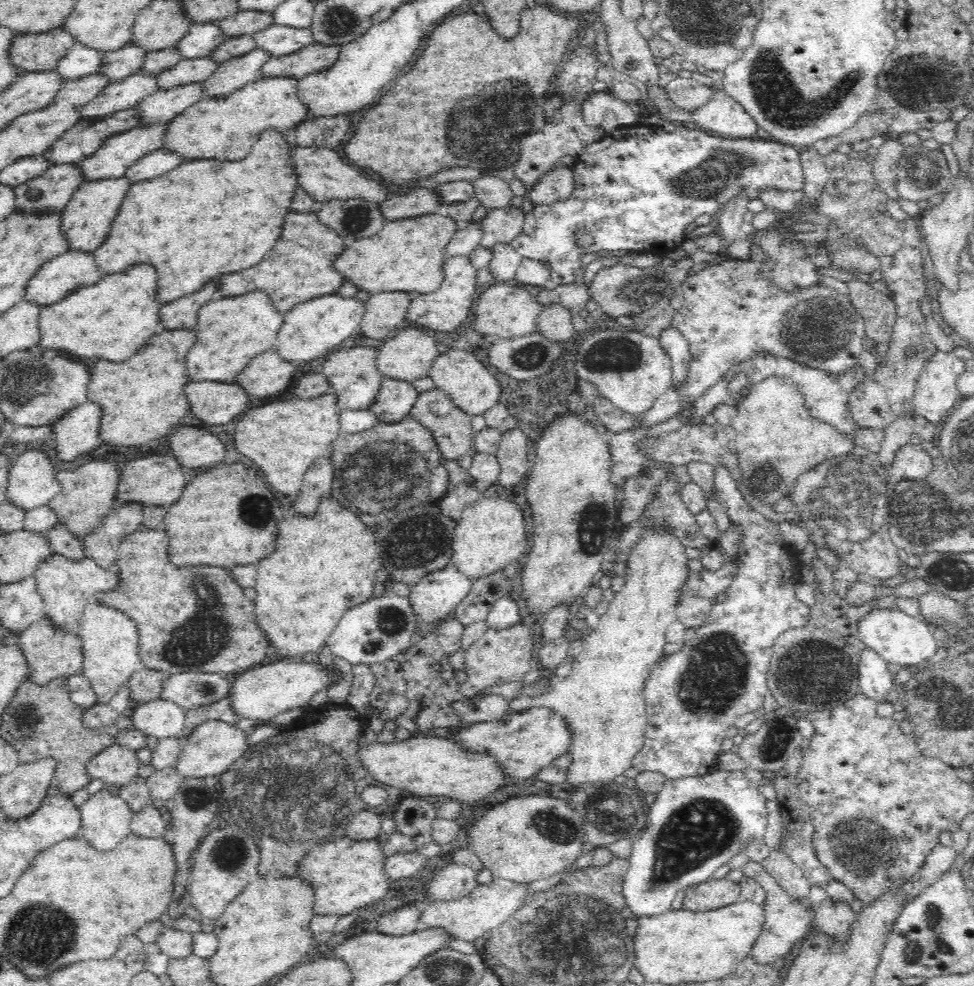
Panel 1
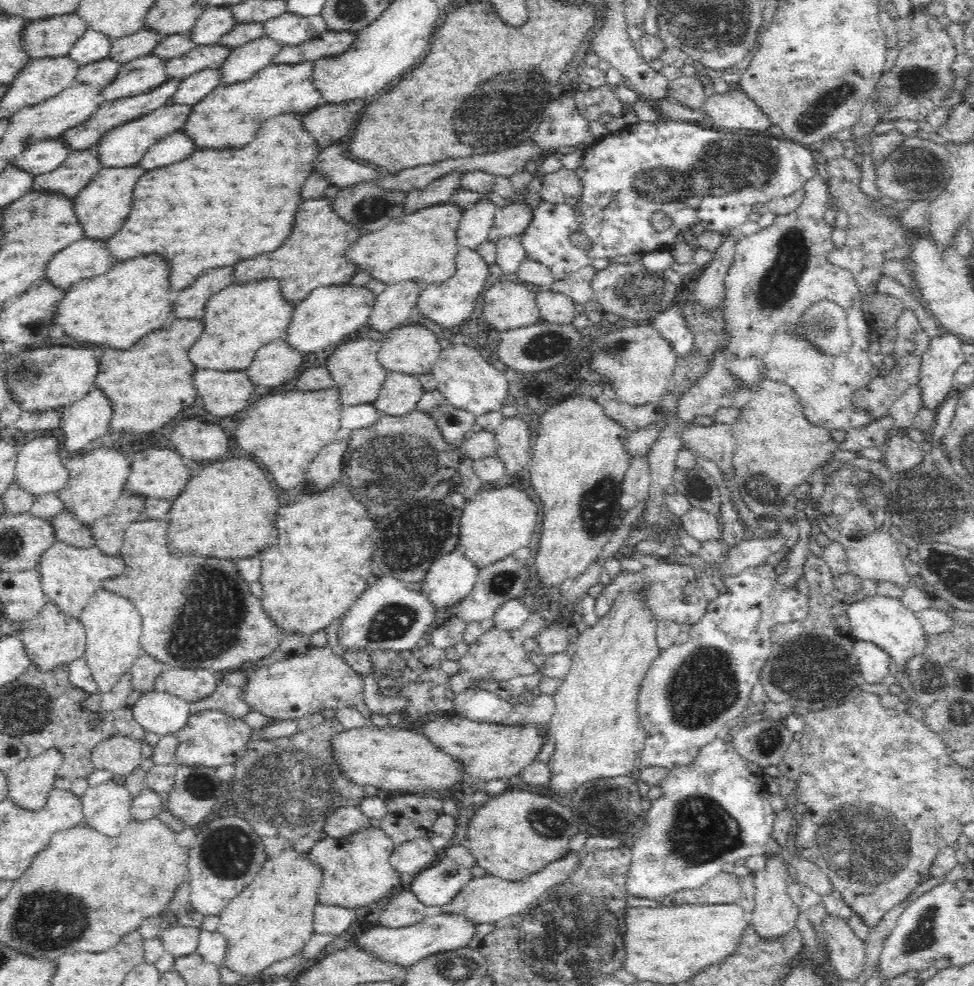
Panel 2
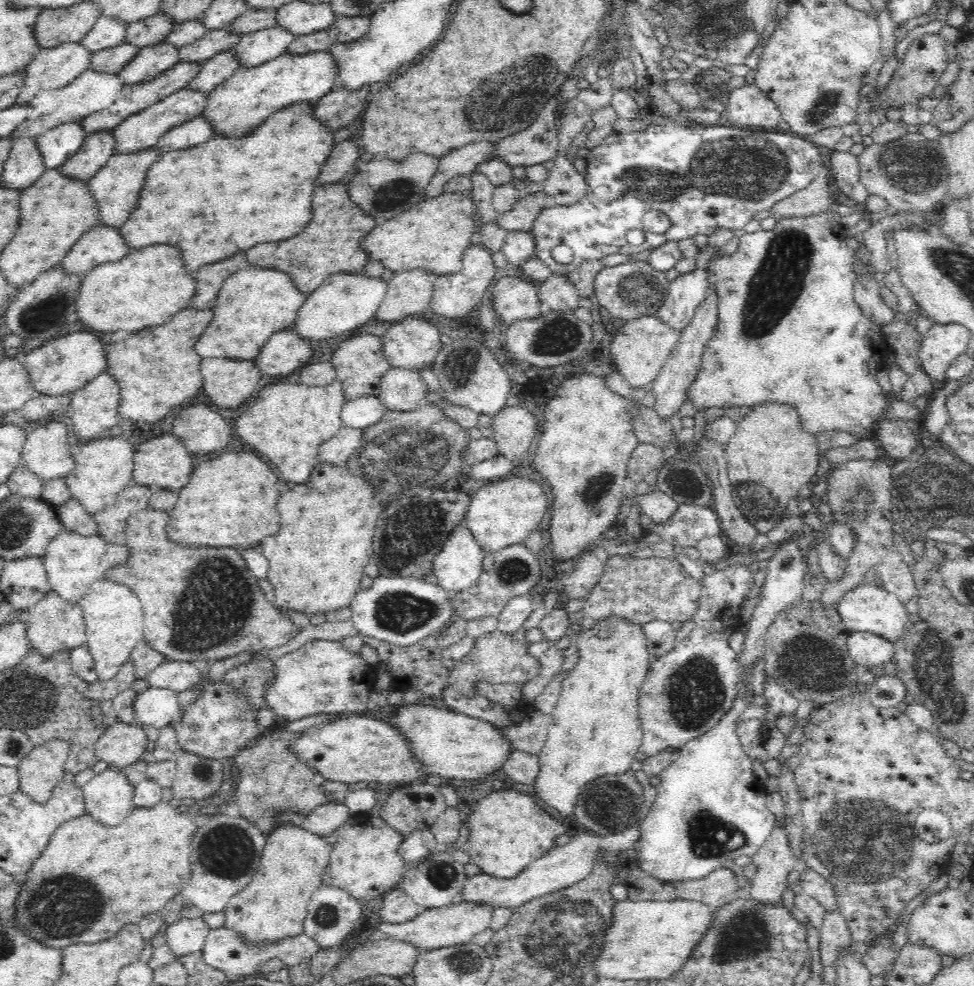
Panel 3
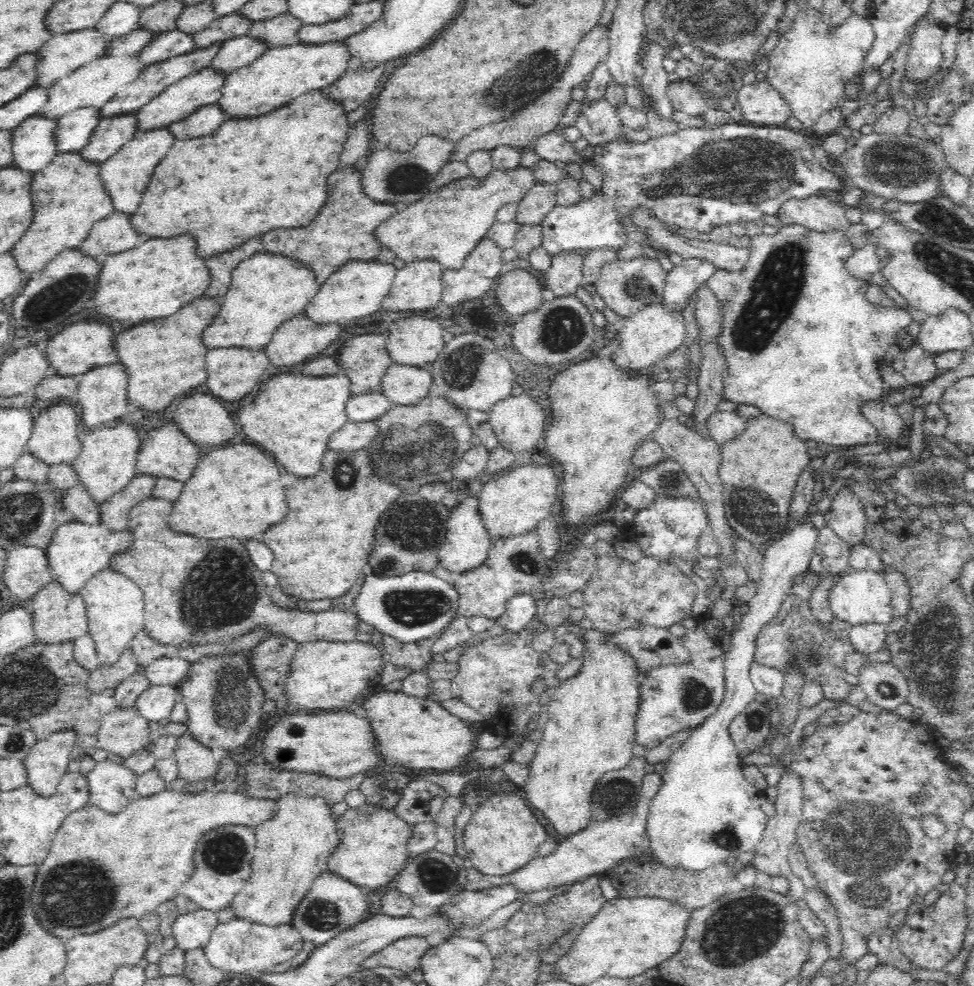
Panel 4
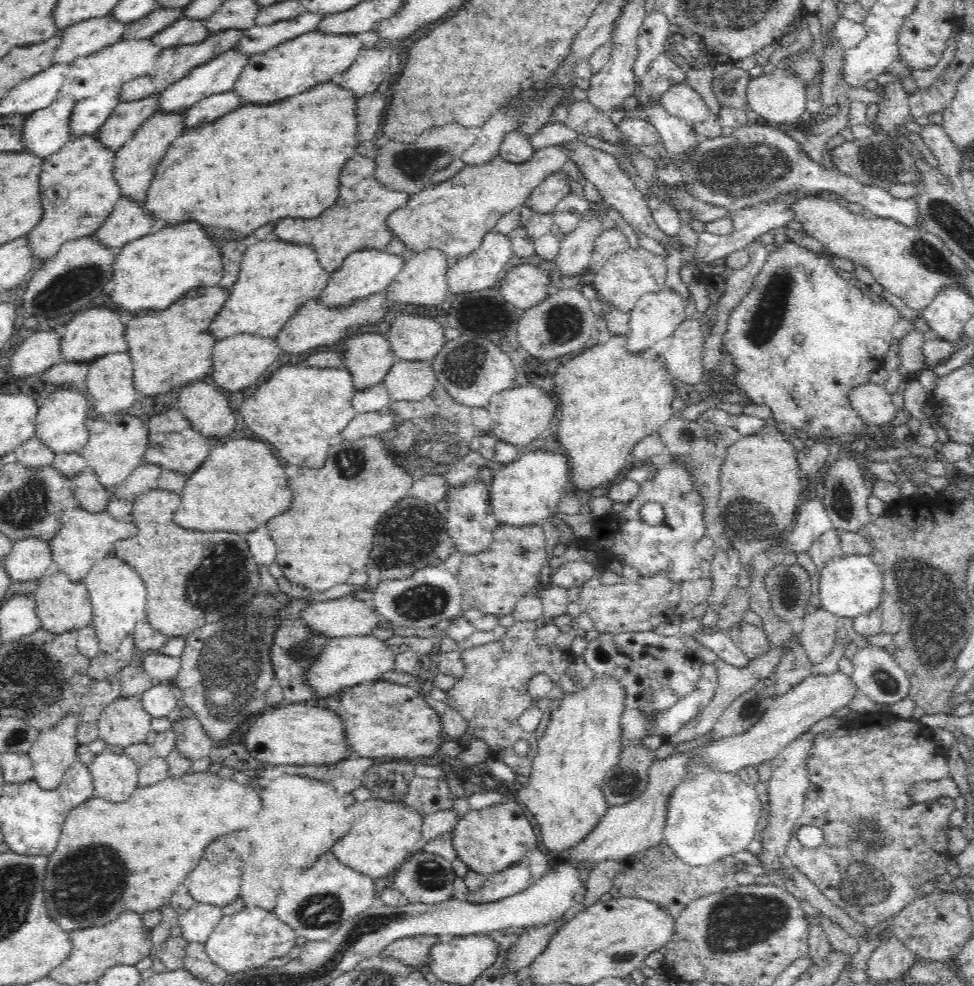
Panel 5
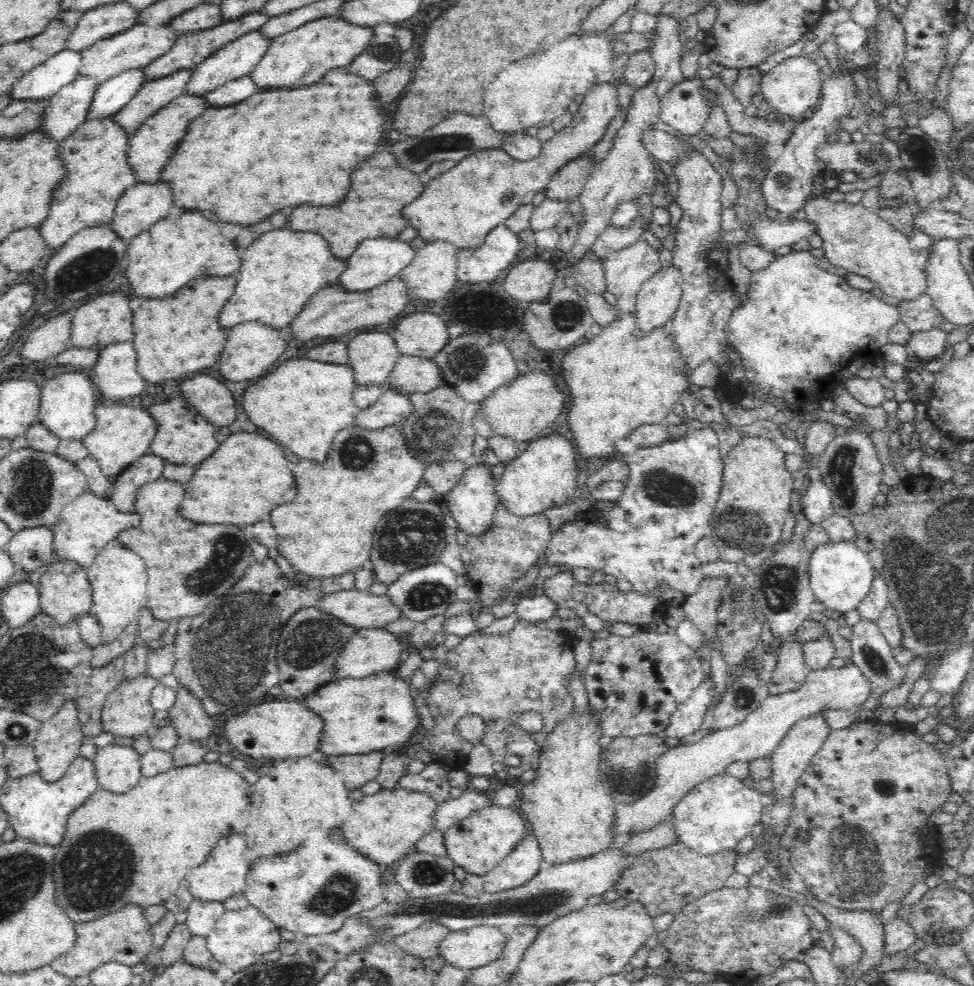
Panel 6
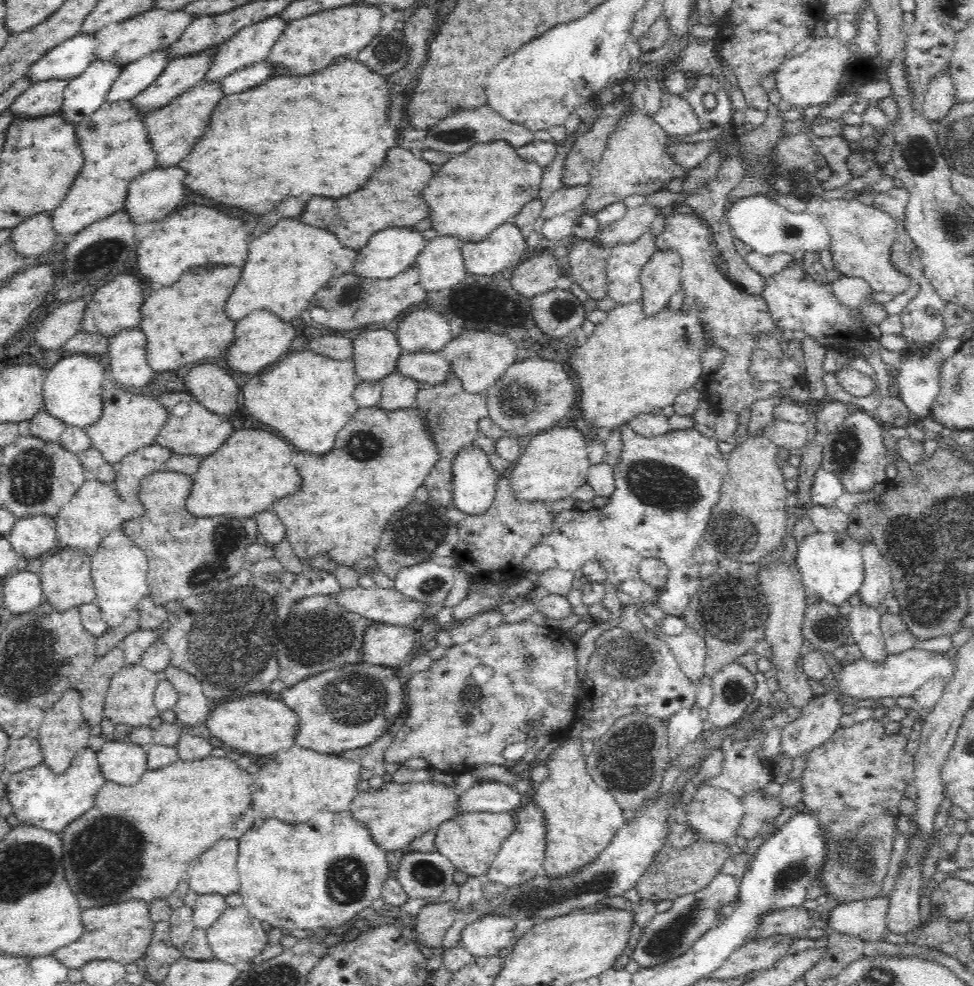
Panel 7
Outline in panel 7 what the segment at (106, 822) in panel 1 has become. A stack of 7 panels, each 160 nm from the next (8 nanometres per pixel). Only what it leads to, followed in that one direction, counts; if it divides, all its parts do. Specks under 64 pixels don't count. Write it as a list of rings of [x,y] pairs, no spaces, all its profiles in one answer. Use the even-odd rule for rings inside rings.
[[[106,740],[97,752],[103,778],[121,786],[135,786],[147,771],[146,748],[134,744]]]

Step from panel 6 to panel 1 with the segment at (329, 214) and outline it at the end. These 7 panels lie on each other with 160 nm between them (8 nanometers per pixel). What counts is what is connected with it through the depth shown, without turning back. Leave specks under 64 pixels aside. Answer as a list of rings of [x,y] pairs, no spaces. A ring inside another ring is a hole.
[[[290,212],[284,218],[276,246],[262,258],[260,264],[218,278],[217,296],[238,297],[261,290],[270,299],[272,309],[284,316],[299,303],[337,292],[344,280],[336,274],[332,263],[348,245],[344,239],[320,224],[317,214]]]

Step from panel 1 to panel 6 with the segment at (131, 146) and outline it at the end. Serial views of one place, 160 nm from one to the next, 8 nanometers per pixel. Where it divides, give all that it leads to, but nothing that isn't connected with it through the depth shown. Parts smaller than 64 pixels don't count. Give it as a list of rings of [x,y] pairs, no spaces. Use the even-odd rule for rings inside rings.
[[[254,30],[254,32],[241,36],[238,40],[230,42],[229,45],[223,46],[218,52],[205,58],[195,66],[192,74],[189,76],[183,94],[185,93],[191,97],[204,96],[212,92],[212,90],[216,90],[219,86],[225,85],[227,82],[249,76],[251,70],[254,70],[262,55],[266,52],[269,44],[270,40],[266,40],[259,33],[259,30]]]

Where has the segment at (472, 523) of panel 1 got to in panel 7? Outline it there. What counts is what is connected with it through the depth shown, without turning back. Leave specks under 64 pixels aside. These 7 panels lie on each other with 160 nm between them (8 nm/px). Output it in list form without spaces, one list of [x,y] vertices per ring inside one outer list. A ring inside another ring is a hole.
[[[554,426],[548,431],[527,439],[529,443],[524,454],[521,454],[520,459],[514,464],[514,470],[509,477],[511,489],[519,501],[544,502],[549,505],[572,496],[587,481],[587,474],[591,466],[588,454],[588,435],[580,427],[560,428]]]

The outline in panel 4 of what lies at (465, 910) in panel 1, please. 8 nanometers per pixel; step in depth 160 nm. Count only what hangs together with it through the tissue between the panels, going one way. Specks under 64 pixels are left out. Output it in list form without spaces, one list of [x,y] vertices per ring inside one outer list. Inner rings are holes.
[[[656,772],[646,773],[643,779],[640,799],[630,814],[624,814],[620,818],[612,820],[592,821],[582,830],[571,834],[563,839],[558,839],[558,846],[554,852],[547,856],[536,856],[527,862],[522,868],[504,876],[492,876],[482,874],[467,865],[466,890],[482,891],[494,887],[511,886],[519,896],[523,894],[534,894],[544,890],[558,890],[560,886],[571,887],[582,879],[592,875],[604,875],[604,872],[616,866],[629,857],[637,857],[648,853],[650,841],[647,837],[647,816],[653,799],[657,796],[659,787],[662,784],[660,774]]]

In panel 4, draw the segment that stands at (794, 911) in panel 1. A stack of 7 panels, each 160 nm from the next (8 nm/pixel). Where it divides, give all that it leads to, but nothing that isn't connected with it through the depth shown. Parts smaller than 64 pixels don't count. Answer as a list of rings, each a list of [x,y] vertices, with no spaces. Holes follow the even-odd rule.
[[[781,770],[781,779],[776,786],[778,798],[774,803],[776,814],[769,818],[762,842],[755,849],[752,864],[760,872],[765,872],[768,876],[783,876],[788,878],[792,874],[792,867],[788,862],[788,853],[792,843],[797,840],[797,828],[801,819],[802,808],[802,785],[800,785],[798,775],[791,770]]]

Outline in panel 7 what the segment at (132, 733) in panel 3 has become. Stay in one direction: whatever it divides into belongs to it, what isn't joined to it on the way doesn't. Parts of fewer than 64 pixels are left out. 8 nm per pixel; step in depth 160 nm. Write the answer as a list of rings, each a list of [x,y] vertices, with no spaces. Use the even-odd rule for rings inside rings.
[[[124,665],[124,668],[115,675],[106,695],[104,717],[116,724],[127,724],[131,728],[149,726],[159,710],[153,701],[158,686],[156,674],[147,670],[144,665]]]

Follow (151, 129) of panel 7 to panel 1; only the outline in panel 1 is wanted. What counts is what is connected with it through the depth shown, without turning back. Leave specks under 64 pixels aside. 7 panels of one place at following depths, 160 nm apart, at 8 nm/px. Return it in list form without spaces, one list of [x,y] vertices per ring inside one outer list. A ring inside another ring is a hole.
[[[126,176],[111,181],[83,183],[60,213],[60,231],[66,239],[67,250],[76,253],[93,253],[106,240],[114,217],[130,188]]]

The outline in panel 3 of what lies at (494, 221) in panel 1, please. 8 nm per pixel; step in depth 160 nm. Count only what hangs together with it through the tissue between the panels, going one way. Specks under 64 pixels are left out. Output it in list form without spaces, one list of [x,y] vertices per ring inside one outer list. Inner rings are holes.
[[[544,192],[520,195],[514,208],[504,214],[499,214],[496,224],[500,229],[508,232],[532,232],[533,224],[540,212],[548,206],[550,202]]]

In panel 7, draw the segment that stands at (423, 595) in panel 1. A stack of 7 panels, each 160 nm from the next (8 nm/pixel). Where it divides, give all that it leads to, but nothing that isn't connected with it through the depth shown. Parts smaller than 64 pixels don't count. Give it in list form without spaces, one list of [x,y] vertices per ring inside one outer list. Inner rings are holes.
[[[477,444],[462,451],[452,465],[453,503],[462,514],[482,516],[494,502],[501,474],[492,468],[488,456]]]

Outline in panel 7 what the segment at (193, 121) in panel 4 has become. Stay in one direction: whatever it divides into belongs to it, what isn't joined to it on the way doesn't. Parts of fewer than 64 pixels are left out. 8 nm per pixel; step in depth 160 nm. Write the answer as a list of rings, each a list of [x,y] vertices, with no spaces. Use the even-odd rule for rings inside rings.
[[[265,60],[258,62],[257,65],[248,66],[248,68],[237,70],[236,73],[230,74],[220,83],[221,93],[226,96],[248,92],[253,87],[262,84],[271,76],[271,68]]]

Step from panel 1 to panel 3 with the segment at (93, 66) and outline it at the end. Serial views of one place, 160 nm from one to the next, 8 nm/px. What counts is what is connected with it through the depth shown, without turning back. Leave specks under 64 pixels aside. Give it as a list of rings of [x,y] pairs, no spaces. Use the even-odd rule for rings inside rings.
[[[100,15],[80,43],[92,55],[106,48],[116,48],[124,43],[125,28],[117,20]]]

